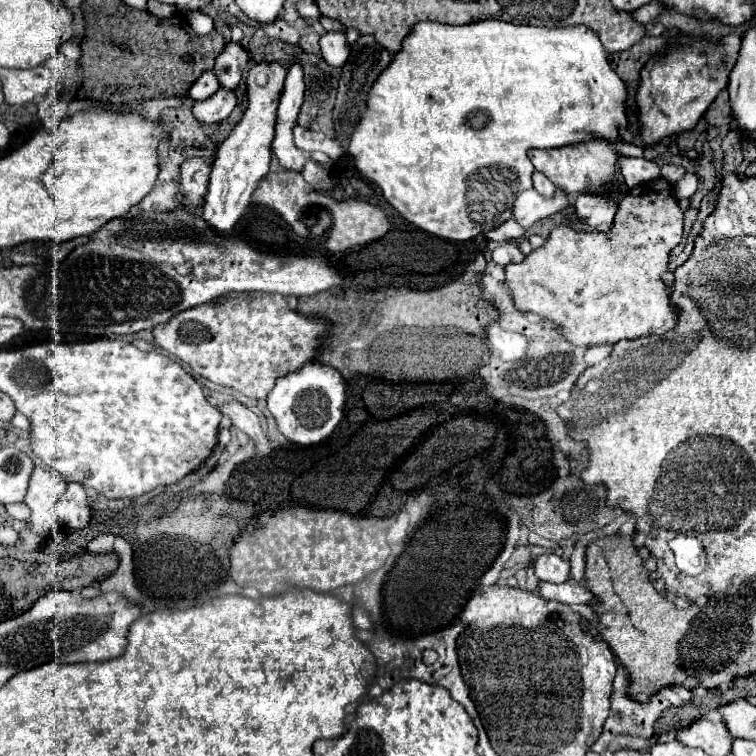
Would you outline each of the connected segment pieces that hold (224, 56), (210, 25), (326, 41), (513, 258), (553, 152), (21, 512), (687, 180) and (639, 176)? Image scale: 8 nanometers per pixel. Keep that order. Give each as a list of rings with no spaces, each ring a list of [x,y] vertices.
[[[238,42],[226,44],[224,52],[216,58],[216,66],[214,66],[214,72],[220,80],[220,86],[234,90],[242,78],[246,64],[248,64],[246,48]]]
[[[194,10],[188,14],[188,22],[192,26],[192,30],[198,34],[198,36],[204,36],[204,34],[210,34],[214,30],[214,22],[210,16]]]
[[[330,30],[320,38],[322,56],[330,66],[342,66],[350,54],[350,44],[346,42],[344,30]]]
[[[504,242],[492,252],[492,260],[496,264],[512,264],[512,262],[522,262],[526,256],[522,254],[520,246],[516,242]]]
[[[588,140],[578,144],[568,144],[560,148],[548,148],[548,150],[530,150],[528,158],[532,160],[534,168],[546,174],[558,188],[566,190],[568,194],[590,190],[590,192],[604,192],[610,184],[618,184],[614,174],[614,146],[610,146],[606,140]]]
[[[22,502],[6,504],[4,508],[6,508],[6,514],[10,518],[14,518],[14,520],[28,520],[28,516],[30,516],[30,508],[26,504],[22,504]]]
[[[692,172],[684,174],[684,178],[674,184],[674,196],[680,198],[680,200],[682,200],[682,198],[690,198],[696,190],[698,190],[698,178],[696,178],[696,174],[692,174]]]
[[[622,158],[620,166],[622,166],[624,182],[630,188],[634,188],[642,182],[648,182],[648,180],[656,180],[660,176],[660,166],[644,160],[644,158]]]

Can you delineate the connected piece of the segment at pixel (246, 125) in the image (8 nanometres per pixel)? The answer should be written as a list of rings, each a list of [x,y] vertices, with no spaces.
[[[274,60],[274,62],[260,62],[258,66],[250,68],[246,84],[248,84],[248,108],[244,110],[242,120],[234,126],[230,136],[224,140],[224,144],[218,146],[216,162],[212,166],[210,174],[210,186],[208,194],[204,198],[202,206],[202,218],[216,228],[222,234],[230,234],[238,218],[244,214],[244,210],[250,204],[250,196],[258,188],[260,180],[268,174],[270,168],[270,146],[274,140],[274,124],[276,124],[276,108],[278,108],[278,96],[284,88],[288,68]]]

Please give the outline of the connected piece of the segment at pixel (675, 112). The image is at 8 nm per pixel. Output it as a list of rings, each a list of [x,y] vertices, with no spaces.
[[[730,34],[724,36],[722,46],[720,42],[698,44],[686,40],[686,44],[678,50],[662,58],[648,60],[640,72],[640,84],[636,88],[638,126],[618,128],[620,142],[632,144],[636,138],[640,138],[644,148],[652,148],[664,138],[690,132],[698,124],[702,114],[708,110],[708,106],[714,102],[718,92],[728,86],[728,74],[736,62],[738,50],[740,36]]]

